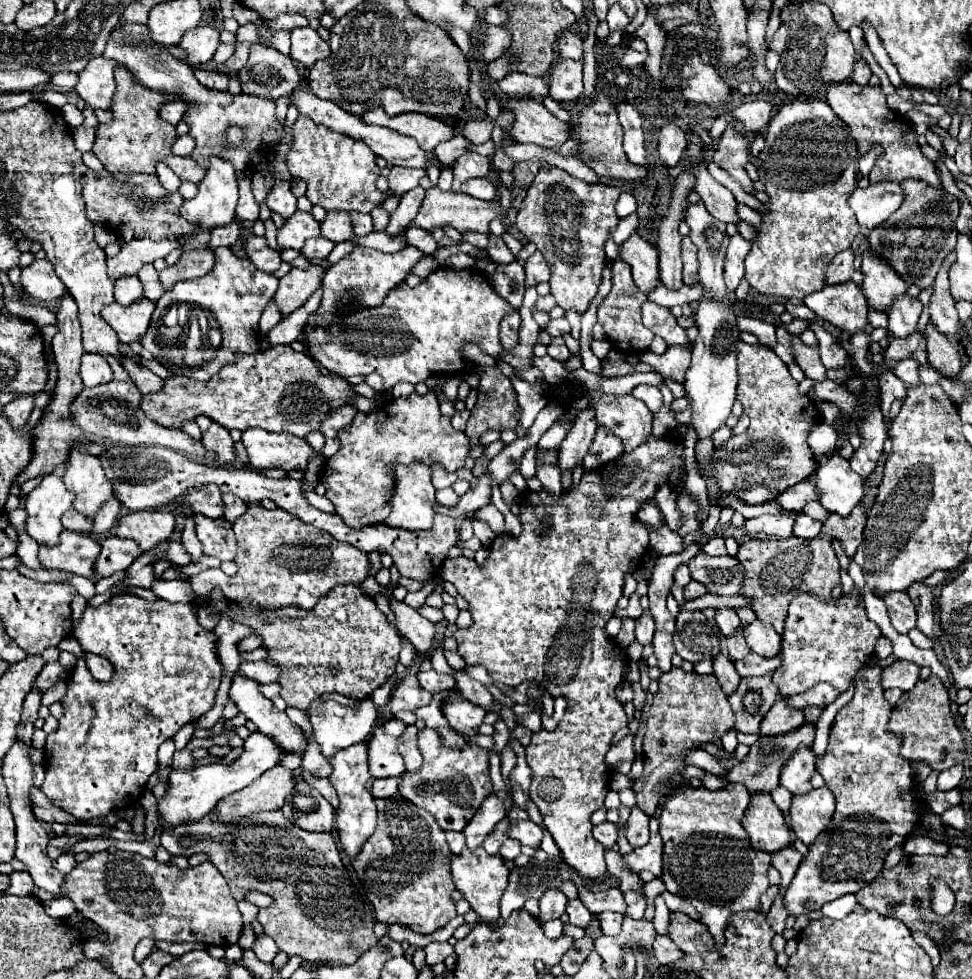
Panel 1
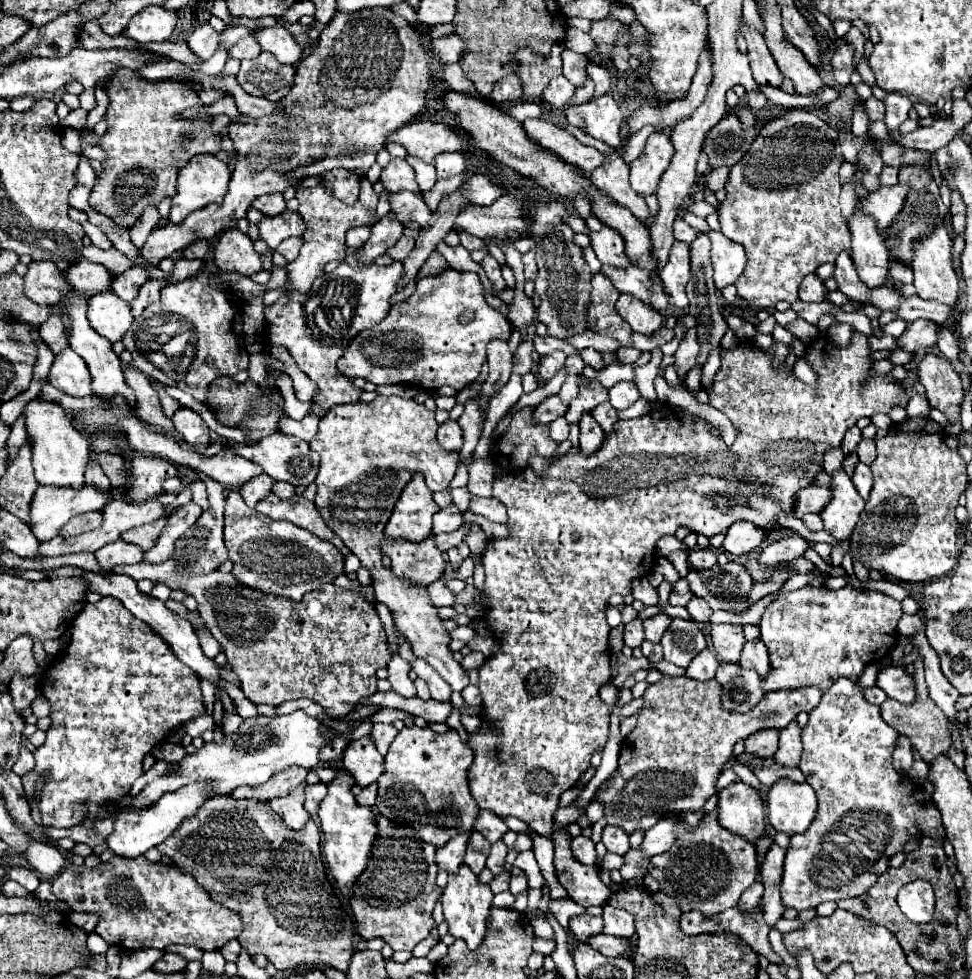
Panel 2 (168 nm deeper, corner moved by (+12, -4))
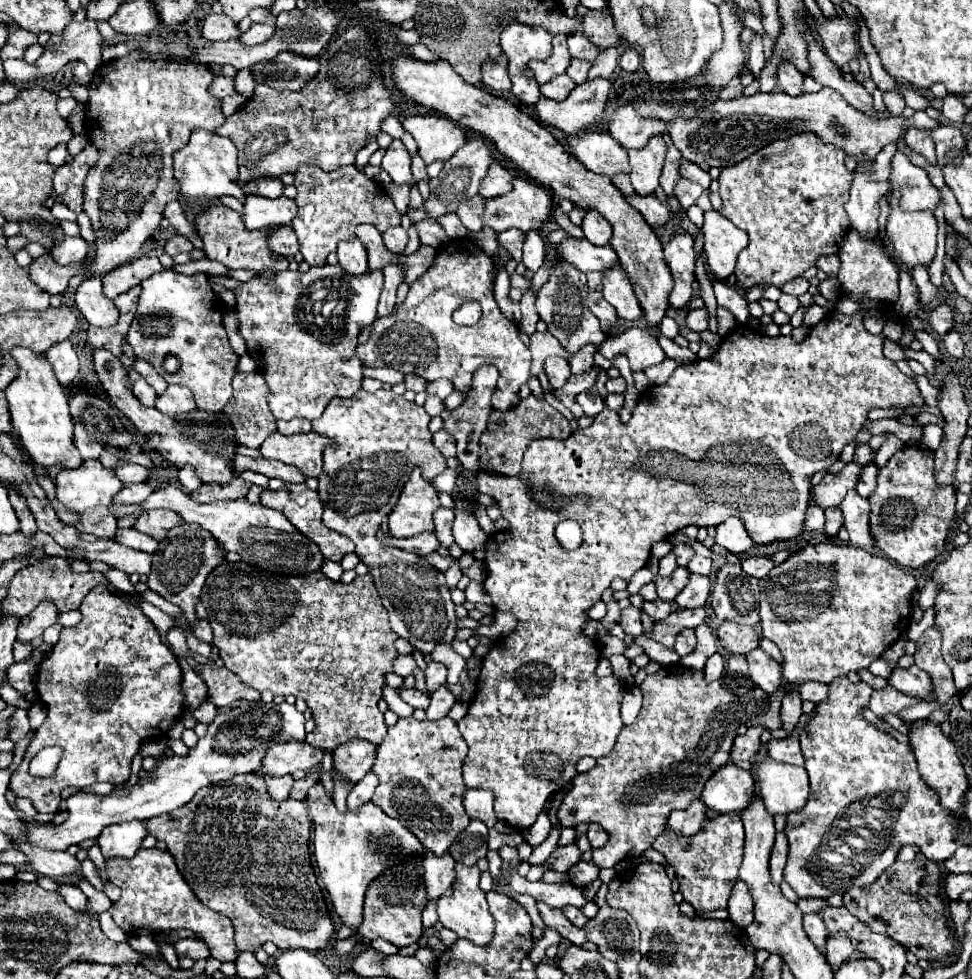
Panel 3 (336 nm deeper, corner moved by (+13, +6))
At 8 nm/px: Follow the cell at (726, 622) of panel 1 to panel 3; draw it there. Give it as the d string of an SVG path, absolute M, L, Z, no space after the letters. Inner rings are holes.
M691 574L685 588L675 596L675 604L681 608L703 608L711 596L711 580L707 576Z

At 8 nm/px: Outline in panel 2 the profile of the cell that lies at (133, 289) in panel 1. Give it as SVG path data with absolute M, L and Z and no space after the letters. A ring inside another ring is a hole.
M82 258L78 266L70 266L68 282L78 290L78 292L88 292L90 296L102 294L102 292L112 292L112 274L98 264L88 262Z

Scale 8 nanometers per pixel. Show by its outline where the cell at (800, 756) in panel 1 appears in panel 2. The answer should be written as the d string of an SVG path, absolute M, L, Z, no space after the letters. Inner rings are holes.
M790 722L786 730L780 732L780 744L774 754L774 762L782 764L786 768L798 768L800 766L800 756L802 756L802 740L800 740L802 728L798 722Z

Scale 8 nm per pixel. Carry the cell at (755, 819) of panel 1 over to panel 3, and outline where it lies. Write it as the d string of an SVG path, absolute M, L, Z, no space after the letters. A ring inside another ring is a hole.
M729 762L719 768L711 780L707 780L701 792L701 800L707 804L707 808L721 814L741 812L753 798L753 792L755 780L751 772L741 770Z

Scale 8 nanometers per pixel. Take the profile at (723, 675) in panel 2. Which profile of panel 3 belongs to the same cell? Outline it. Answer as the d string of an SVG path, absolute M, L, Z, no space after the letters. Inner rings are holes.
M717 652L717 654L713 654L713 656L707 660L705 668L703 668L705 680L707 680L707 682L719 680L719 678L723 676L723 666L725 666L725 660L723 660L723 656L721 656L719 652Z

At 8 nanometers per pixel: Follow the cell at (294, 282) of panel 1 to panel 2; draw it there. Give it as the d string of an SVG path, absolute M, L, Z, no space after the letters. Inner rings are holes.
M322 186L298 190L296 198L300 202L298 214L306 222L306 234L302 234L304 246L300 250L300 256L288 264L288 280L284 284L284 294L292 294L292 292L306 294L306 292L310 292L314 280L324 274L326 262L332 262L332 260L342 262L346 258L346 242L344 242L346 230L352 226L370 226L378 220L378 218L370 216L360 202L356 202L354 206L346 206L346 204L338 202L336 198L330 198L330 192L324 190Z

